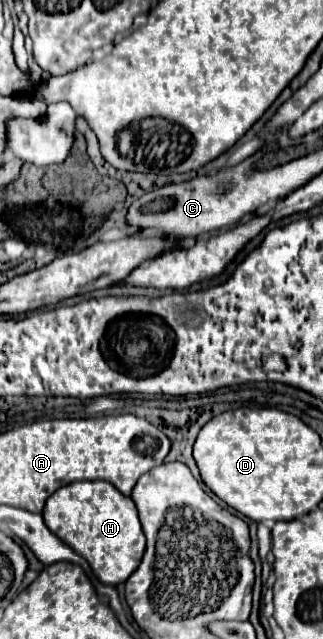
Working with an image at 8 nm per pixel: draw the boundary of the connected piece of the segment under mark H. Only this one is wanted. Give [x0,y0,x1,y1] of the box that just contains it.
[43,480,145,584]

